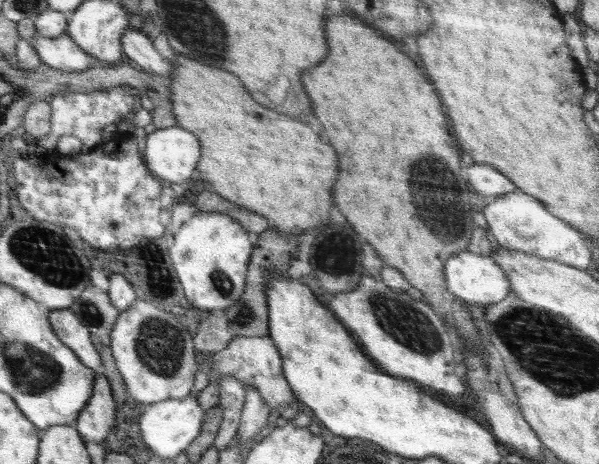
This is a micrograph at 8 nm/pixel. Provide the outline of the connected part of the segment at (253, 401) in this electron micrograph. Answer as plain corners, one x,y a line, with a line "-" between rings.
246,385
247,400
242,410
242,420
239,422
239,444
243,447
266,423
271,408
260,398
256,387

